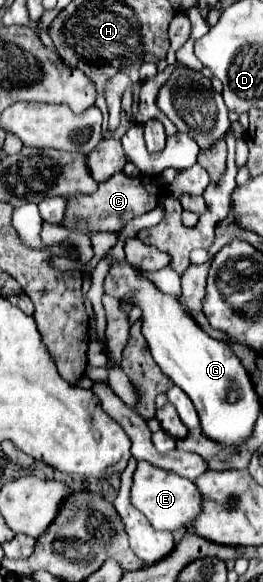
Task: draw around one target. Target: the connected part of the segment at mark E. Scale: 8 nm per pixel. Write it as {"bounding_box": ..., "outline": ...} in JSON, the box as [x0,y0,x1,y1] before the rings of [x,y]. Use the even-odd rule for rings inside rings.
{"bounding_box":[130,460,202,532],"outline":[[[144,460],[138,462],[138,468],[134,472],[134,484],[130,496],[132,504],[150,520],[150,524],[156,530],[166,530],[166,532],[176,532],[186,528],[196,520],[202,508],[202,494],[198,492],[198,486],[192,480],[182,478],[172,470],[158,468]]]}

